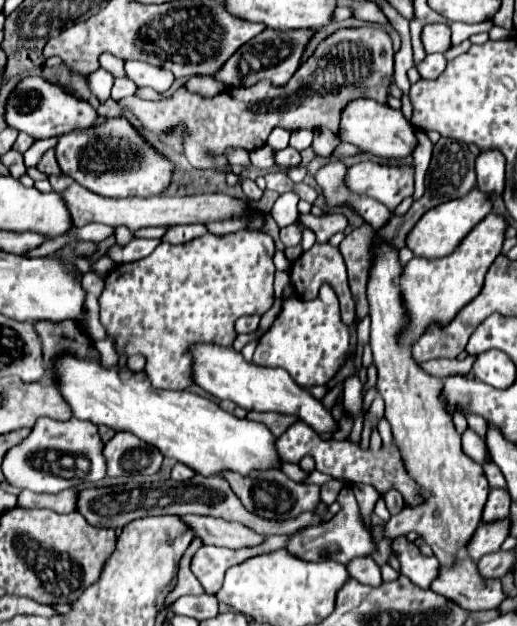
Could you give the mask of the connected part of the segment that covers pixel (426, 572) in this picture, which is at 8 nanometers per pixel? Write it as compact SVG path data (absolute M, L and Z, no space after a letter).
M405 536L395 538L393 552L399 552L397 558L401 562L401 574L411 578L419 588L427 590L431 588L431 582L439 578L439 560L435 556L423 556L413 542L407 542Z

